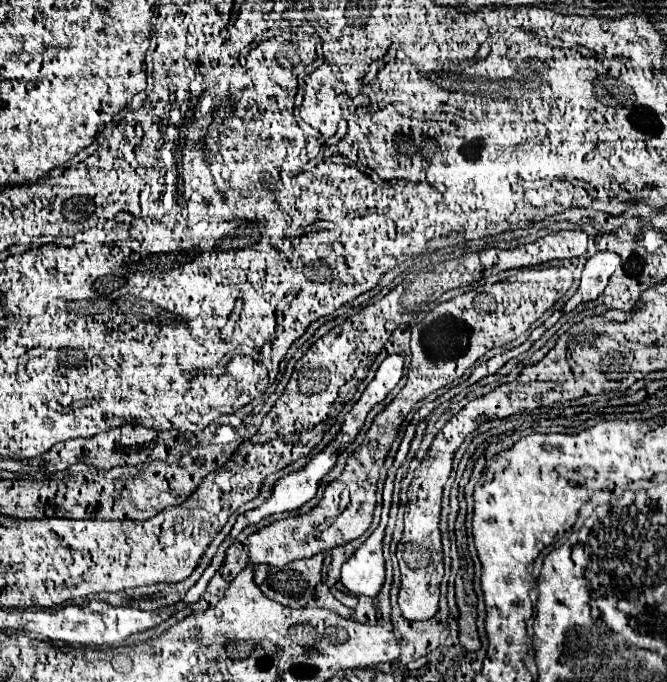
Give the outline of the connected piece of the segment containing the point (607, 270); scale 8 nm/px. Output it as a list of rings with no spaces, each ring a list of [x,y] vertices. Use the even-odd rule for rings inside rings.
[[[596,252],[592,258],[588,258],[584,272],[582,272],[580,288],[566,302],[562,312],[572,312],[578,304],[596,300],[604,292],[604,288],[608,286],[608,280],[618,266],[620,266],[620,258],[612,252]]]

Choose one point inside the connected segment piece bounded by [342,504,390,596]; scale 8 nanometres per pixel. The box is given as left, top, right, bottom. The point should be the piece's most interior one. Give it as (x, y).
(364, 573)

